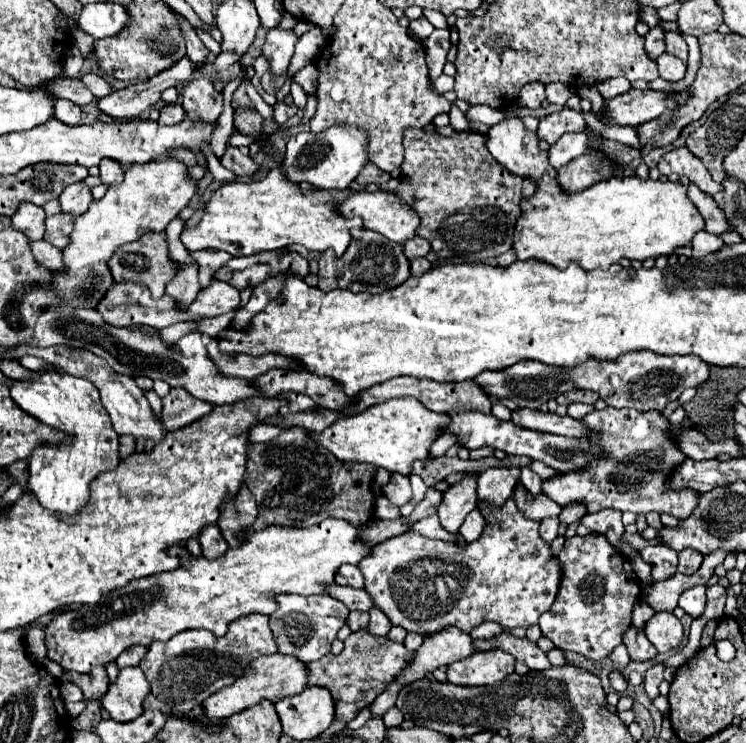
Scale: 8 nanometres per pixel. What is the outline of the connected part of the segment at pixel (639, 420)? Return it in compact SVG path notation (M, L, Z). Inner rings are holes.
M607 406L587 414L583 422L589 426L589 430L597 430L597 434L589 440L601 444L605 456L597 458L593 466L583 472L567 472L545 480L543 494L547 494L559 506L567 506L569 502L585 502L587 512L615 508L635 514L667 512L675 518L689 518L693 506L697 506L699 494L693 494L693 490L665 490L665 474L669 474L677 462L685 460L685 454L681 454L677 446L669 442L671 422L665 416L659 412L617 410Z

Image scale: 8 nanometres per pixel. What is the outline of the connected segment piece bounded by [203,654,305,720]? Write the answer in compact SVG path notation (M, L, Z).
M271 654L271 656L261 656L251 662L251 666L245 670L241 678L237 678L231 686L225 686L211 694L203 702L203 712L209 720L223 720L229 718L237 712L243 712L249 706L259 704L261 700L269 702L279 702L287 696L295 696L305 690L305 664L297 662L297 658L289 658L283 654Z

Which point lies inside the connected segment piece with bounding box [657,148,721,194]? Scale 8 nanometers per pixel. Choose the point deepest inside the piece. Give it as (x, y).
(681, 161)

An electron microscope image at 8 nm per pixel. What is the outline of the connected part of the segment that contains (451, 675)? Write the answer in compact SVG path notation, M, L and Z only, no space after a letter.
M503 650L475 652L447 668L447 682L459 686L485 686L513 674L515 658Z

